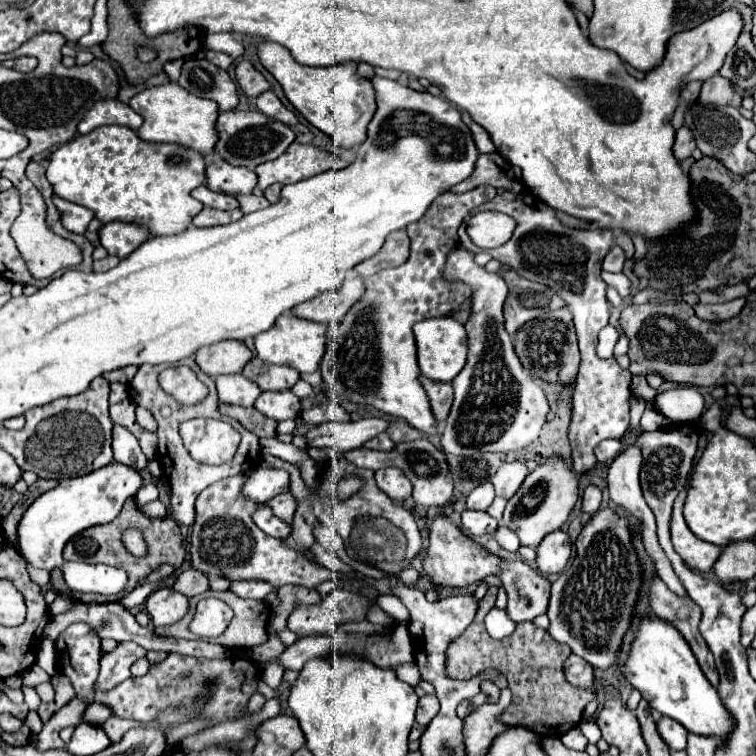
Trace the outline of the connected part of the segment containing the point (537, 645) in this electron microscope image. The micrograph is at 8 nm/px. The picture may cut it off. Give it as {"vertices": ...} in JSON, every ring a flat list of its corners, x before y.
{"vertices":[[491,586,479,602,477,616,469,628,449,644,445,672,451,678,473,678,485,668,497,668,509,680,509,690,513,694,511,706,503,712,501,720,509,726,523,726,539,736,555,736,569,732,581,722,585,706,595,698,595,690,585,690,573,686,565,680,563,664,571,656,567,644,555,642,547,630,535,626,533,622,519,622,509,638,493,640,483,624,483,618,493,608,497,598,497,588]]}

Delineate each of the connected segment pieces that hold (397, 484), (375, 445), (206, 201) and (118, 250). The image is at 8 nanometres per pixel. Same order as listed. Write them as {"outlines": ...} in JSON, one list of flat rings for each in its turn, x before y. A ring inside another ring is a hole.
{"outlines":[[[385,468,375,472,377,486,395,502,403,502,411,496,411,482,399,468]],[[381,434,381,436,375,436,373,440,369,440,365,446,370,449,390,452,395,448,395,442,393,442,393,440,391,440,387,434]],[[205,184,199,186,199,188,195,188,191,192,191,196,197,198,203,206,209,206,209,208,217,208,217,210,233,210,233,208,239,208,239,202,237,202,235,196,213,192]],[[109,222,99,230,99,240,111,256,127,258,145,240,149,240,149,228,129,222]]]}

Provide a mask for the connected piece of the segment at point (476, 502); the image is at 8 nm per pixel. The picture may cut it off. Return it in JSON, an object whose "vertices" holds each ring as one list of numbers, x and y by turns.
{"vertices":[[485,482,481,486,477,486,469,496,467,496,467,508,471,510,487,510,491,506,495,498,495,492,493,492,493,484,491,482]]}

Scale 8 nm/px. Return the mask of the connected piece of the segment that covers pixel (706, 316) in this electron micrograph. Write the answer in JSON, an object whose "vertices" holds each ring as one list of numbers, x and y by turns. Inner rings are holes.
{"vertices":[[735,298,731,302,723,304,701,304,697,306,697,316,701,320,729,320,741,312,741,306,745,304,745,298]]}

